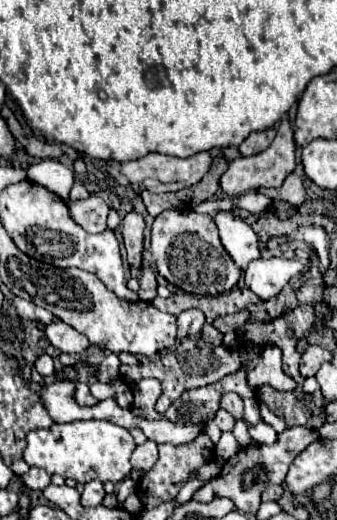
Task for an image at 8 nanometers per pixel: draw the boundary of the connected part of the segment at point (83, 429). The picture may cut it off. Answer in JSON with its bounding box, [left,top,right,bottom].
[23,420,135,484]

